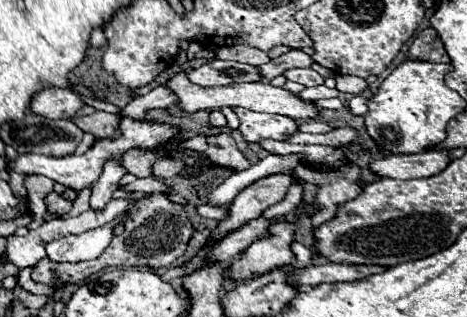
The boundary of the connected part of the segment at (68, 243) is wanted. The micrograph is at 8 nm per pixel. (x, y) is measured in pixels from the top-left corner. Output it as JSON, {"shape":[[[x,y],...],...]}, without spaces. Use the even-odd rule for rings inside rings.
{"shape":[[[125,209],[117,219],[105,223],[105,227],[95,227],[93,231],[57,239],[47,245],[47,257],[55,263],[77,263],[77,261],[95,259],[111,243],[113,229],[117,225],[123,225],[127,219],[129,219],[129,209]]]}

